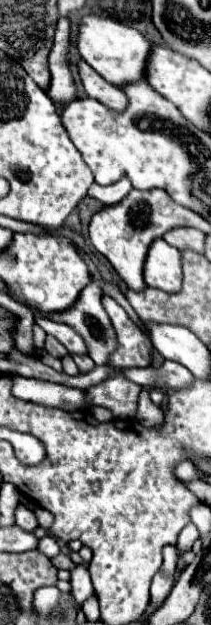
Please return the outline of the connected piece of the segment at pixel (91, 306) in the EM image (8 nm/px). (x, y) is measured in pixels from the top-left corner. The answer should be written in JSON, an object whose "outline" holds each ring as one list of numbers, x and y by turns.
{"outline":[[91,281,79,295,79,303,71,307,71,311,63,311,63,315,43,315,43,311,33,311,35,315,47,317,57,323,67,323,73,327,85,341,89,357,103,365,107,363,107,355,115,351,115,329,111,329,111,319,101,305,101,289,95,281]]}

